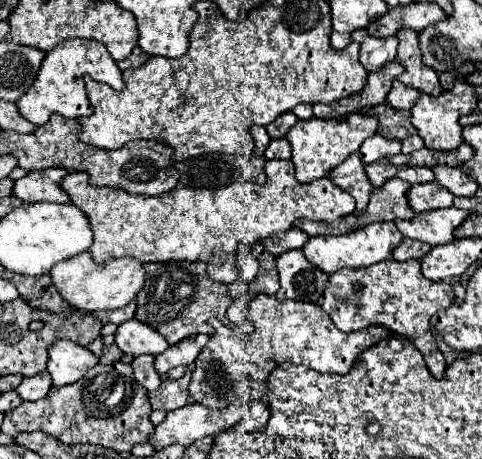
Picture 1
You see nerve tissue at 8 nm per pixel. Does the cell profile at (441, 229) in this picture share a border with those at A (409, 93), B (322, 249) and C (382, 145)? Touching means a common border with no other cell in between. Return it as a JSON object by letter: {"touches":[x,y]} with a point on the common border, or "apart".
{"A":"apart","B":{"touches":[398,230]},"C":"apart"}

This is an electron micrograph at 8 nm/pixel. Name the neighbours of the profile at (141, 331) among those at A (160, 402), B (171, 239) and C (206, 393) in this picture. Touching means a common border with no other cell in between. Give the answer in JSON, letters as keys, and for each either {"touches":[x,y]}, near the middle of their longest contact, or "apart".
{"A":"apart","B":"apart","C":"apart"}

